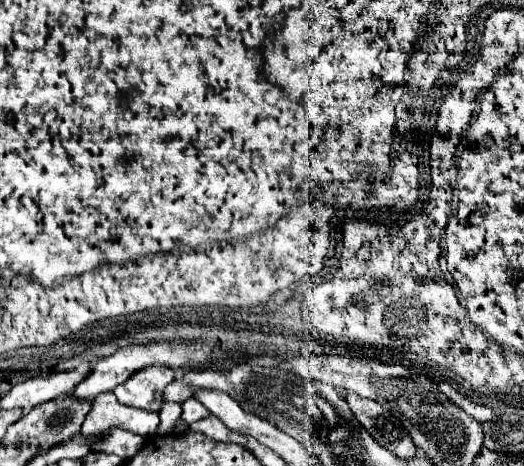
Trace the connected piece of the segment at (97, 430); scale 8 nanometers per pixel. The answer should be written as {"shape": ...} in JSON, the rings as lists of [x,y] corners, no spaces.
{"shape":[[[112,392],[94,398],[94,408],[82,424],[82,438],[102,438],[114,428],[122,428],[140,436],[154,436],[160,423],[159,412],[142,412],[140,408],[126,408],[114,400]]]}

